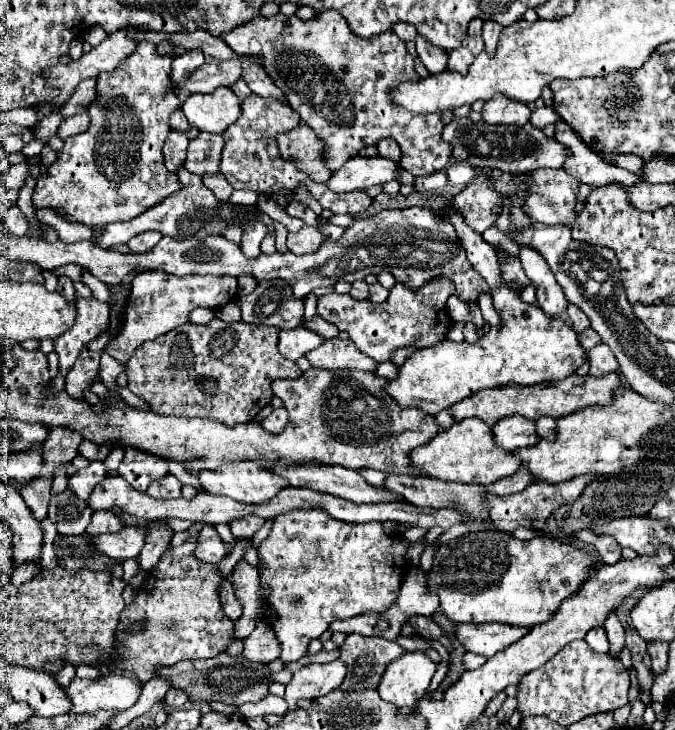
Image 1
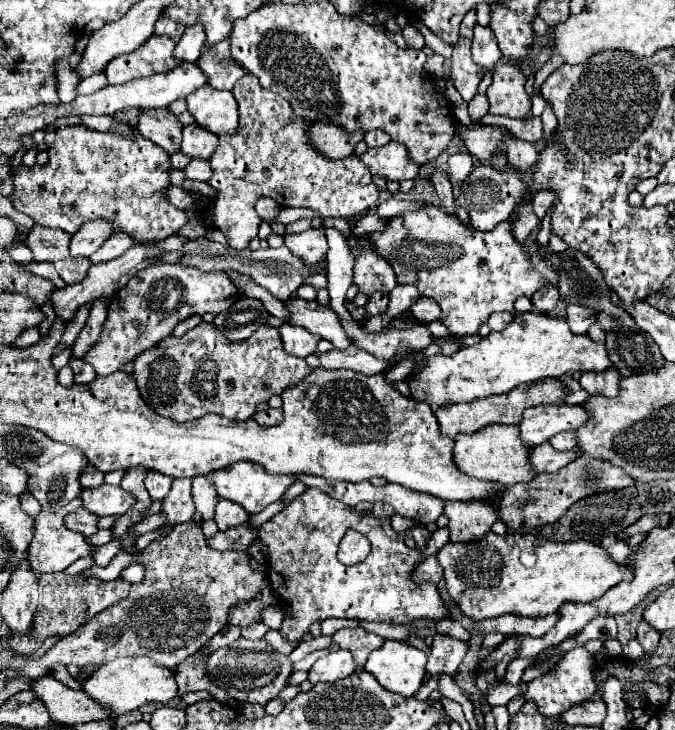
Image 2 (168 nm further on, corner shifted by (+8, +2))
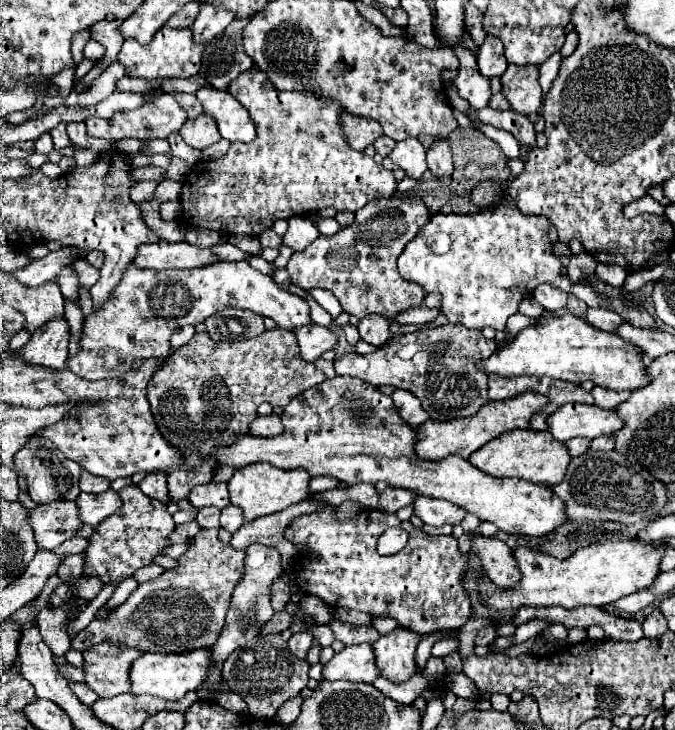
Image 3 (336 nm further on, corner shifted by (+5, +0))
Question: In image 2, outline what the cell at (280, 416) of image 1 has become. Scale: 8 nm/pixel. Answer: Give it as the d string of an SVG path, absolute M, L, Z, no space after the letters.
M268 408L264 412L256 412L254 414L254 420L260 424L260 426L276 426L282 422L282 410L274 410L274 408Z

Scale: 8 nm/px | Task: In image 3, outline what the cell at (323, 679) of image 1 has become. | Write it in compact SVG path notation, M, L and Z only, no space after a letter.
M369 644L345 646L323 666L323 678L327 680L353 680L373 682L379 676L375 668L373 648Z

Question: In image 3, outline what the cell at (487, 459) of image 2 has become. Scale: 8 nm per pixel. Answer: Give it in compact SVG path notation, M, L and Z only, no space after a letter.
M511 430L507 434L501 434L499 438L487 442L487 446L481 446L471 454L469 462L479 468L481 472L495 476L495 478L507 478L515 476L521 480L529 480L533 484L545 484L553 486L559 484L565 478L565 470L571 456L567 452L567 446L559 440L555 440L549 432L535 432L535 430Z

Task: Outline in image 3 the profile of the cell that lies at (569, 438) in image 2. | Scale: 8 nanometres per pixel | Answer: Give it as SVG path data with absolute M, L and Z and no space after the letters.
M571 438L571 440L567 442L567 450L569 450L571 456L579 456L579 454L587 452L589 442L591 442L589 438Z

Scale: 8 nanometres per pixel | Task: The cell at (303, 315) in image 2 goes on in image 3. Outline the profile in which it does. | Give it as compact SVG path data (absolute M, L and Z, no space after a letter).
M219 262L219 266L203 266L203 270L139 270L129 266L123 274L121 282L115 288L115 294L103 304L101 310L93 312L85 324L81 334L81 350L75 358L67 360L67 368L85 378L85 380L103 380L115 378L131 370L133 360L147 360L147 358L165 358L171 354L169 332L183 328L185 324L197 324L209 318L215 312L225 308L239 308L239 310L253 310L261 316L273 318L281 328L293 330L297 326L313 326L309 306L303 298L281 290L271 276L261 274L259 270L251 268L247 262Z

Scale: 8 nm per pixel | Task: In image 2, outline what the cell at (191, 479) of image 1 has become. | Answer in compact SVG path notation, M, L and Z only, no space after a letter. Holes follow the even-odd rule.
M224 498L218 500L214 522L218 524L220 530L228 530L228 528L232 528L236 524L242 524L246 520L248 520L248 514L244 512L244 508L240 508L240 504L224 500ZM228 504L230 504L230 508L228 508Z

